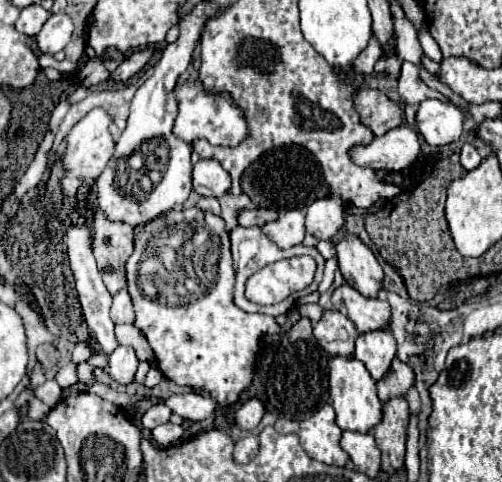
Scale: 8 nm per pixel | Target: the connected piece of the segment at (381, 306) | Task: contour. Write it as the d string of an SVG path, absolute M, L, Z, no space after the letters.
M348 284L334 290L332 304L334 310L338 310L356 324L360 334L390 326L390 304L378 298L364 298L358 290L350 288Z

